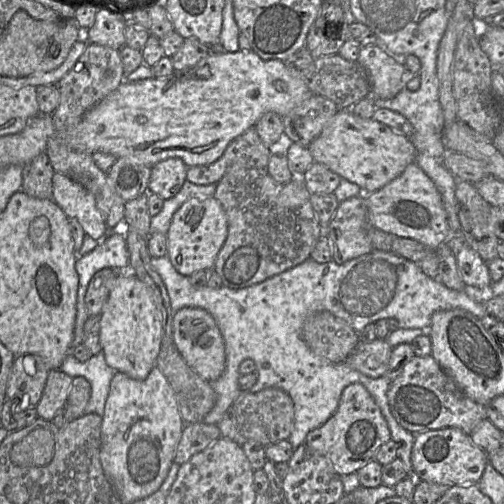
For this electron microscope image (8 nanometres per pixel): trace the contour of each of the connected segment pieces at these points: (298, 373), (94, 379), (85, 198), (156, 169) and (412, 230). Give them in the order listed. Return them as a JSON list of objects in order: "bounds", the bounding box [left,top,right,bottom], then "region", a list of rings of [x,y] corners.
[{"bounds":[150,249,489,476],"region":[[[377,249],[338,264],[332,259],[318,263],[310,258],[263,282],[241,289],[222,285],[213,289],[195,286],[187,276],[180,274],[169,256],[150,259],[152,267],[160,275],[170,300],[172,313],[183,307],[201,308],[215,319],[225,344],[226,367],[223,374],[210,382],[216,394],[213,409],[205,423],[217,421],[234,402],[229,394],[231,382],[243,360],[251,359],[256,365],[257,381],[248,392],[256,393],[266,388],[280,388],[287,392],[295,409],[293,429],[287,439],[294,451],[305,442],[307,434],[322,426],[337,410],[344,389],[354,383],[362,384],[371,394],[385,418],[391,440],[397,444],[397,457],[405,467],[407,476],[414,476],[411,461],[415,435],[404,429],[393,416],[387,398],[392,381],[385,377],[370,378],[353,369],[347,362],[332,363],[315,355],[302,338],[302,326],[312,313],[328,311],[345,320],[358,334],[368,324],[381,319],[397,319],[402,329],[430,326],[432,315],[438,311],[463,309],[478,319],[489,315],[485,304],[471,299],[465,290],[457,291],[442,282],[428,277],[419,263],[394,252]]]},{"bounds":[59,351,115,415],"region":[[[102,351],[85,361],[78,361],[72,354],[68,354],[59,368],[71,378],[82,376],[91,385],[91,397],[84,410],[84,414],[96,413],[104,415],[105,403],[109,395],[110,383],[115,370],[107,365]]]},{"bounds":[53,172,108,240],"region":[[[55,172],[53,175],[53,200],[68,218],[75,218],[85,233],[95,240],[103,239],[108,228],[93,194],[70,177]]]},{"bounds":[149,157,187,200],"region":[[[171,157],[151,168],[149,192],[163,200],[174,197],[187,178],[187,166],[182,159]]]},{"bounds":[364,162,451,250],"region":[[[414,162],[384,187],[364,194],[372,226],[386,233],[415,240],[433,250],[451,236],[440,193],[433,181]]]}]

